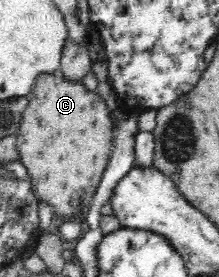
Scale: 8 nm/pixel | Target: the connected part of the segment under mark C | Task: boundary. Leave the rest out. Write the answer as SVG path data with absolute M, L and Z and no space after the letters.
M59 70L52 75L39 75L27 97L29 102L23 111L16 135L19 161L28 171L31 193L38 203L49 205L54 217L70 218L90 203L112 154L114 141L113 131L108 131L108 109L104 100L100 101L98 93L88 90L82 82L66 81Z

